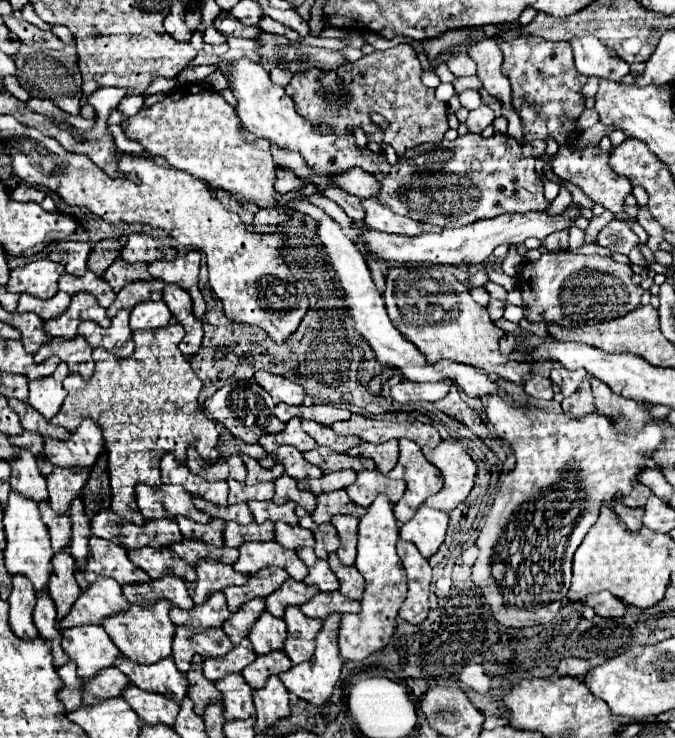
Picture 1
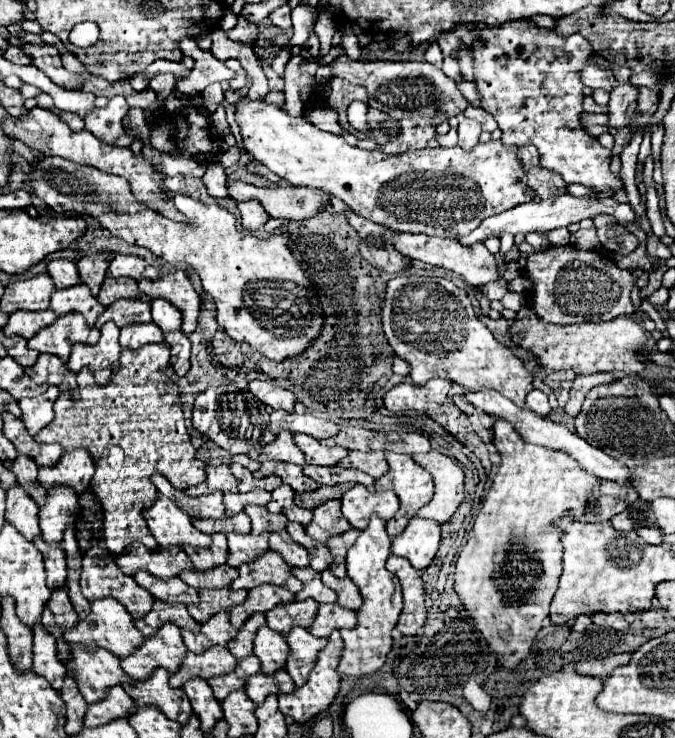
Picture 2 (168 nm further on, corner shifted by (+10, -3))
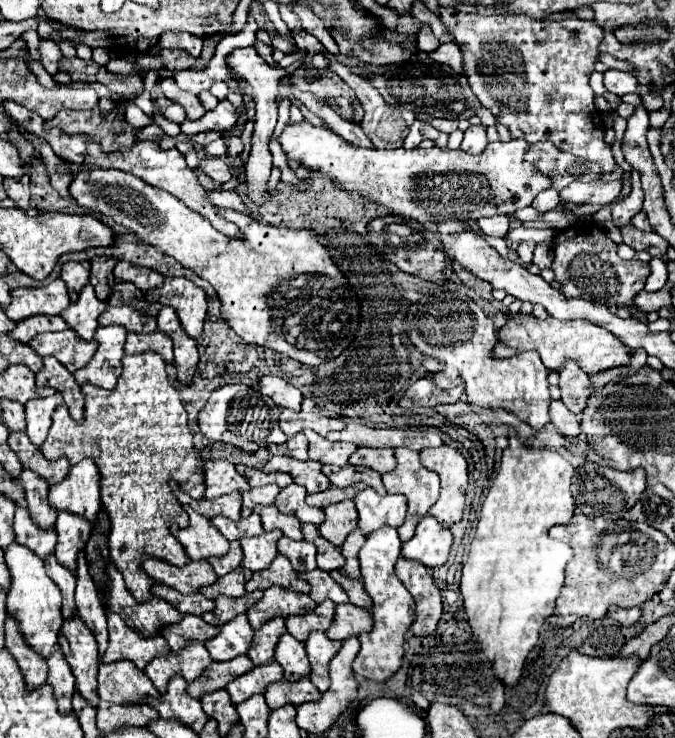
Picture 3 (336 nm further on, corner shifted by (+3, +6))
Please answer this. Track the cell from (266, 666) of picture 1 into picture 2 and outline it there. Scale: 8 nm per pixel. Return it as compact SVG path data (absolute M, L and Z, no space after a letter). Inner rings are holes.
M277 671L275 675L257 673L257 675L253 675L247 681L245 691L247 691L247 695L251 697L251 701L255 705L261 705L269 695L293 693L295 691L295 683L293 683L293 679L289 679L287 671Z

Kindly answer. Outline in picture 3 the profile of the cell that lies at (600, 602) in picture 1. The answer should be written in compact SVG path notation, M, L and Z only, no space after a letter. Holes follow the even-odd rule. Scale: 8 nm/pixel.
M612 606L608 610L608 614L614 620L618 620L620 624L624 624L624 626L632 626L632 624L636 624L640 620L640 608L620 608L620 606Z

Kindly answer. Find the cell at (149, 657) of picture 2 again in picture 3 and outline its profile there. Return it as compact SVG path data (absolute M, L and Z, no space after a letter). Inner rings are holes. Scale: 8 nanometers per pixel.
M190 640L180 652L168 652L168 654L160 654L156 656L152 662L146 664L146 668L142 670L152 684L156 686L156 690L164 690L164 686L168 684L168 678L172 678L172 674L180 674L182 678L186 678L188 682L192 682L192 678L200 676L200 670L204 670L208 664L212 662L206 646L200 640Z

